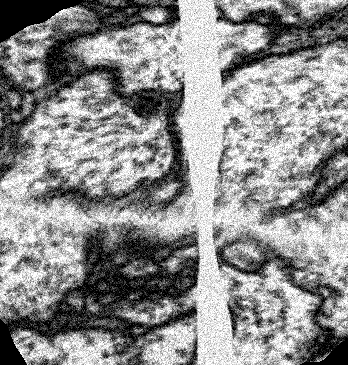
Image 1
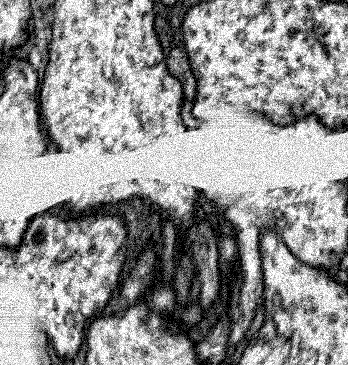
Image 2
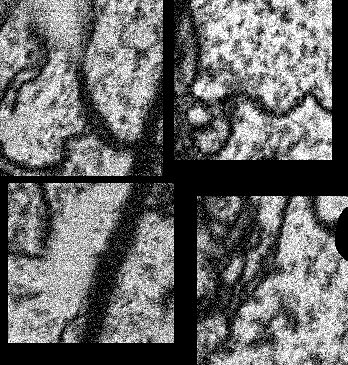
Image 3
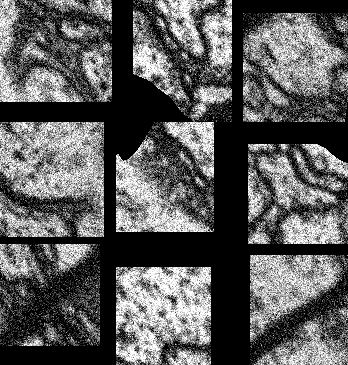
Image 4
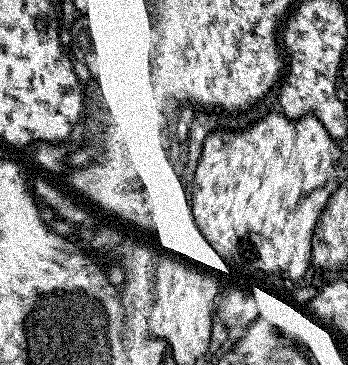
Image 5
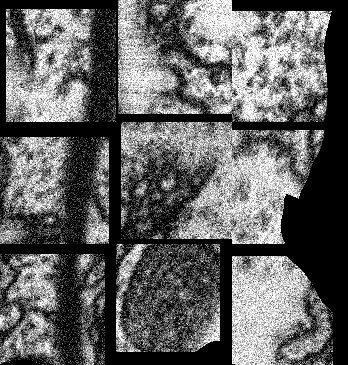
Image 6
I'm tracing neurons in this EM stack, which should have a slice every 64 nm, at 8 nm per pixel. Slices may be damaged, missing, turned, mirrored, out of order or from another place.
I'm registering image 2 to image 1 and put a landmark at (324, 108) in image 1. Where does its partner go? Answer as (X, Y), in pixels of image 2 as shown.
(118, 59)

